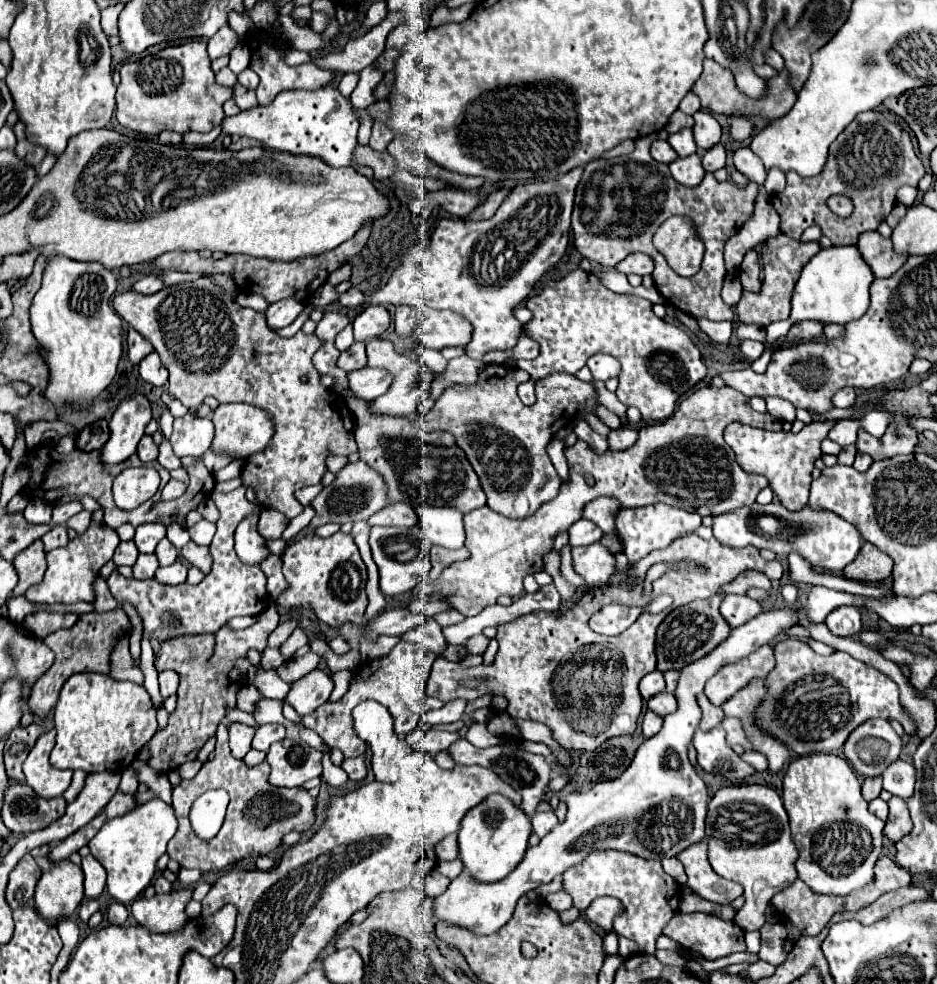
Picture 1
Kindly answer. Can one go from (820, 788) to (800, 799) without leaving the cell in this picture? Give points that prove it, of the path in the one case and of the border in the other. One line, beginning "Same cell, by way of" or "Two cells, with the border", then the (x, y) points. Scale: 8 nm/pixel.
Same cell, by way of (810, 797)

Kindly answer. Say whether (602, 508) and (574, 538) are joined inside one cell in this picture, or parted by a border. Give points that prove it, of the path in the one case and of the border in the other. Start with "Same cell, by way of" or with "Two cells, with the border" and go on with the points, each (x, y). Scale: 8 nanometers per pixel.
Two cells, with the border (582, 518), (588, 519), (589, 521), (595, 521), (596, 524), (604, 531), (604, 534)

